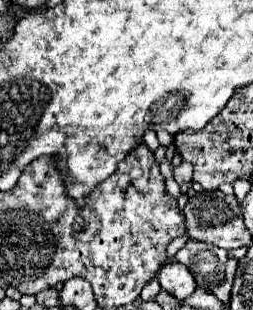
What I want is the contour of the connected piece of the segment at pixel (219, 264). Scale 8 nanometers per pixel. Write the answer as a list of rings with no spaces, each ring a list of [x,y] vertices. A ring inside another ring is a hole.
[[[188,239],[188,243],[176,253],[176,261],[190,269],[198,287],[212,291],[224,283],[228,251],[204,241]]]

